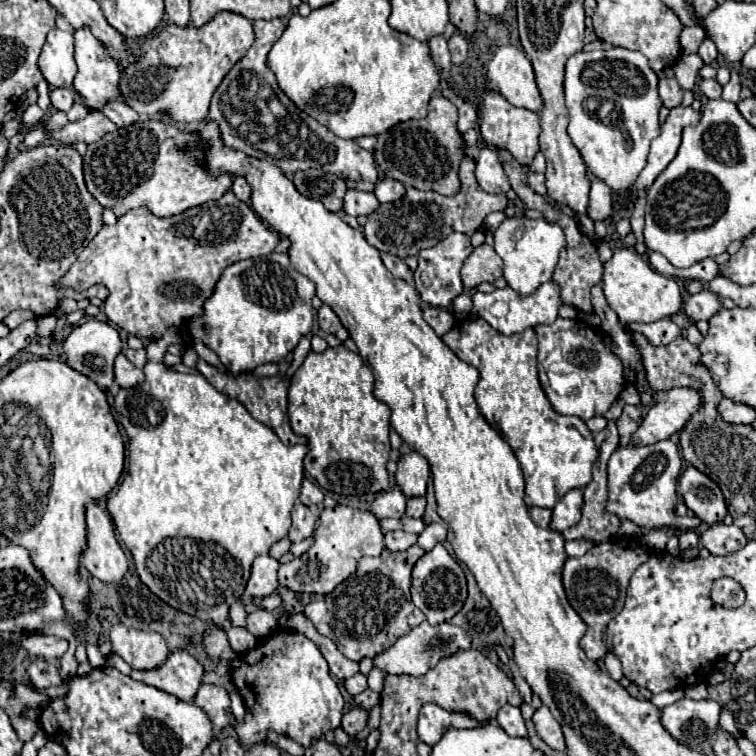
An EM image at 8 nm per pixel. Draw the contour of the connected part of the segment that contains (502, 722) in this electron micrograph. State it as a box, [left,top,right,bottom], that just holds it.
[496,705,526,737]

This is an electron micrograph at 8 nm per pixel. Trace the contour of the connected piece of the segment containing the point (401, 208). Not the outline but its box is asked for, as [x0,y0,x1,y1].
[364,157,508,259]

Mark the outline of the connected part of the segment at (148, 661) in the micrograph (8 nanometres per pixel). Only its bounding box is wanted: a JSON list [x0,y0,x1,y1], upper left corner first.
[110,623,168,669]

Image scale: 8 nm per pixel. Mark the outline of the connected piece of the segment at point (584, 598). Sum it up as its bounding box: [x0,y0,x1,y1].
[564,539,648,661]

